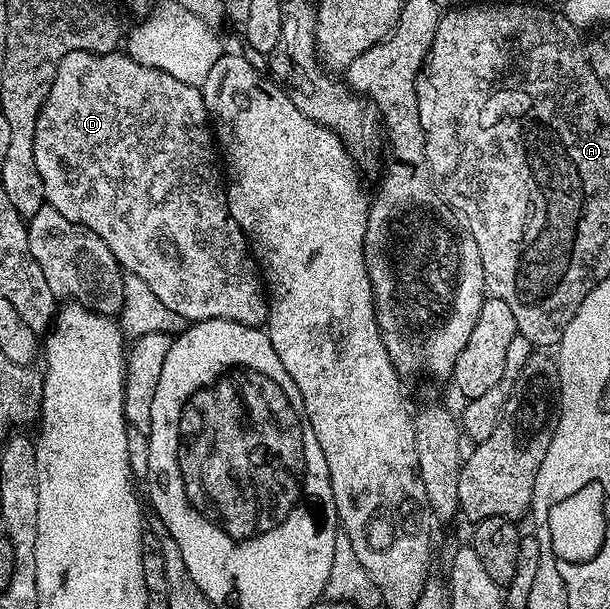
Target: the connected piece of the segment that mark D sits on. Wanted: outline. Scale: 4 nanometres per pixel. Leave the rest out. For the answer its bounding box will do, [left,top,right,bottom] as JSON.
[34,50,268,327]

